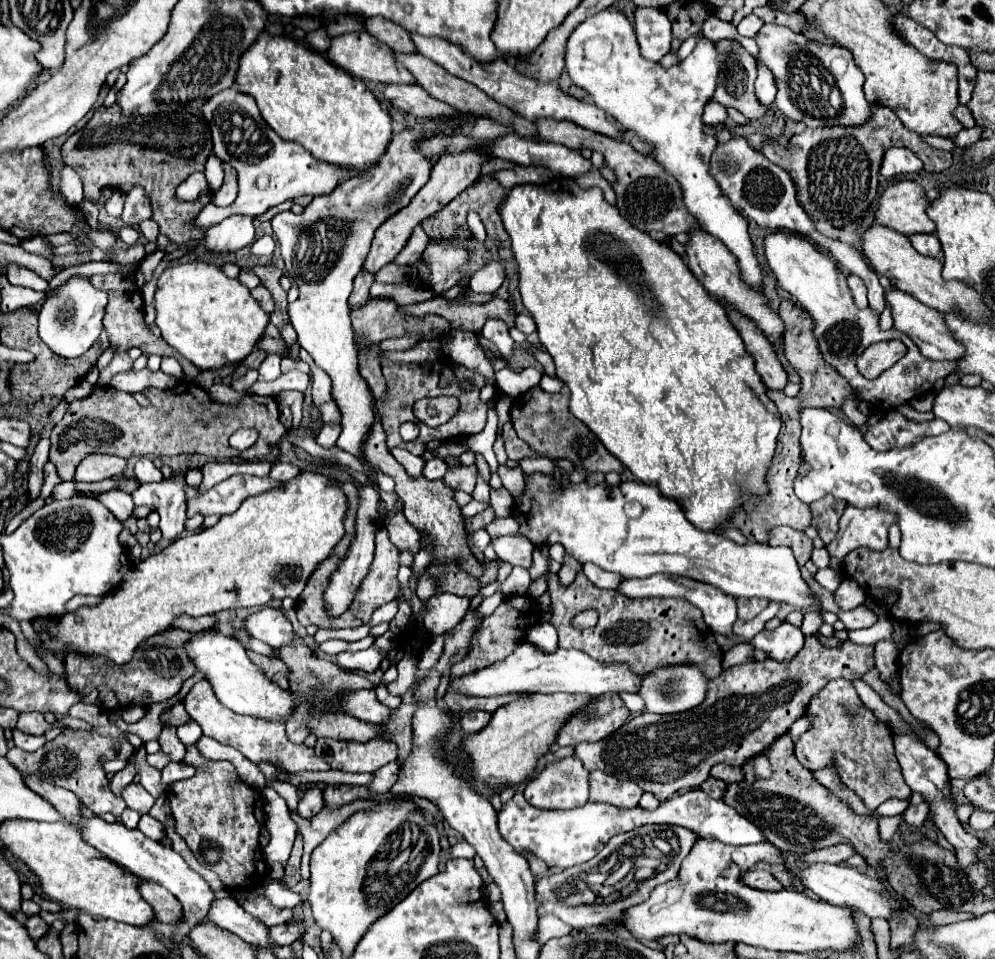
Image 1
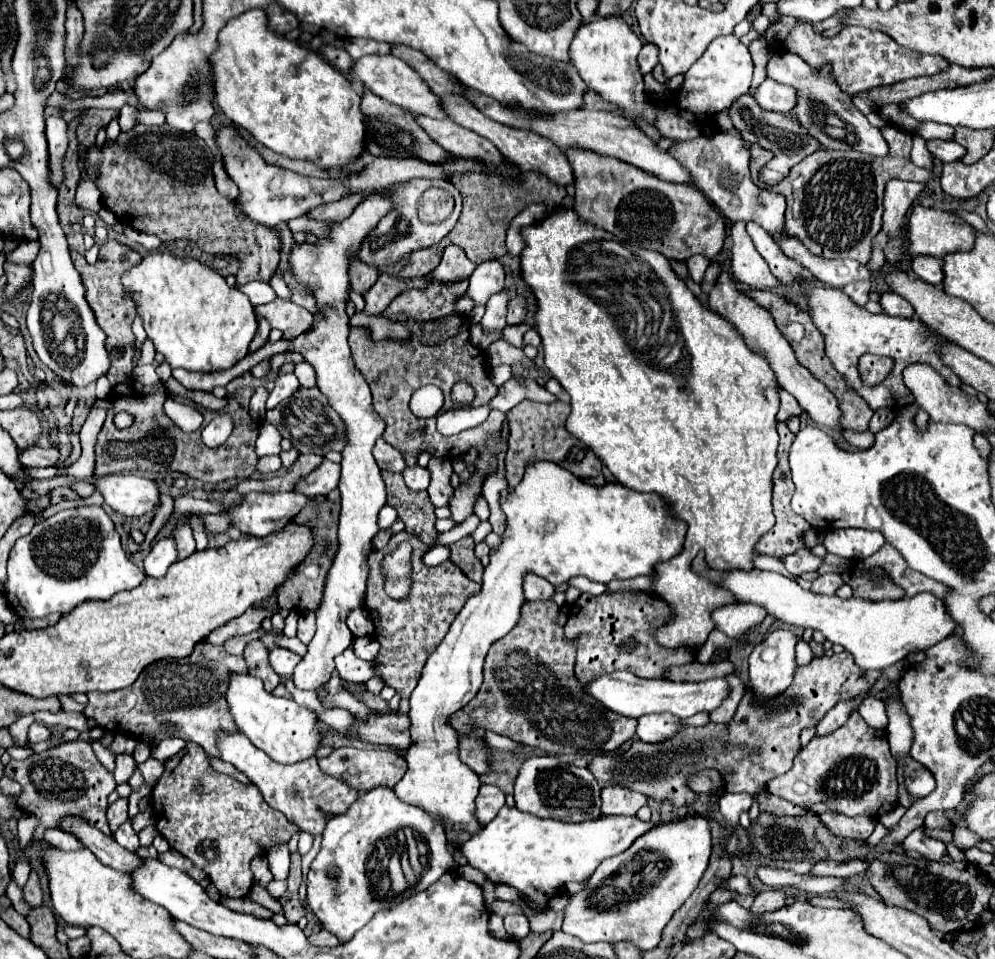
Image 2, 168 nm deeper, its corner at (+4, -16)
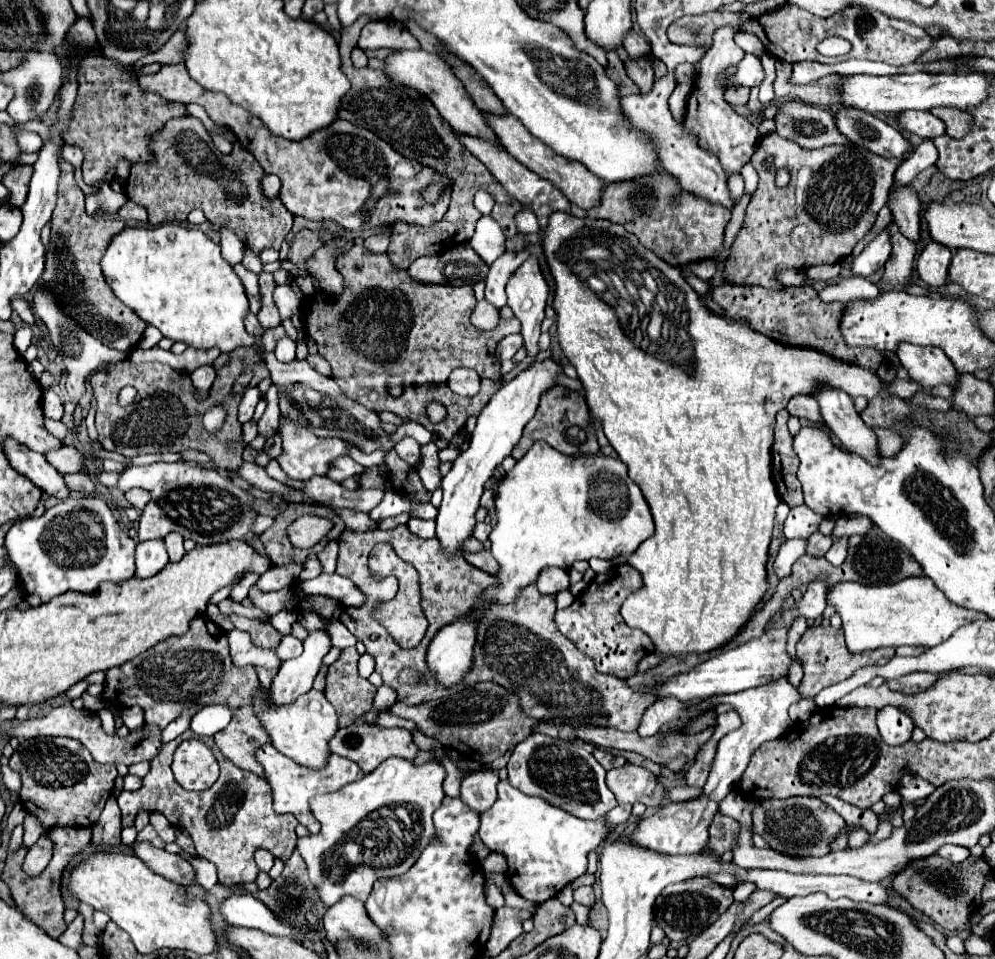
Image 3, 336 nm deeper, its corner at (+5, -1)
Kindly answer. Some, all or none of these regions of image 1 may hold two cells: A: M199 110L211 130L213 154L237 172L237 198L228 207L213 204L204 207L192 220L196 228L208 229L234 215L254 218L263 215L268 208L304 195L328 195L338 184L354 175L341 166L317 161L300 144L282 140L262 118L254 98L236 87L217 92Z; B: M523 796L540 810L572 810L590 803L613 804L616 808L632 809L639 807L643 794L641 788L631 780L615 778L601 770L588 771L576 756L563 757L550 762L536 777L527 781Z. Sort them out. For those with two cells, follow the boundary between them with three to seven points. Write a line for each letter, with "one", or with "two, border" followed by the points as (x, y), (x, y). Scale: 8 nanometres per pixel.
A: one
B: two, border (589, 771), (588, 786), (588, 801)

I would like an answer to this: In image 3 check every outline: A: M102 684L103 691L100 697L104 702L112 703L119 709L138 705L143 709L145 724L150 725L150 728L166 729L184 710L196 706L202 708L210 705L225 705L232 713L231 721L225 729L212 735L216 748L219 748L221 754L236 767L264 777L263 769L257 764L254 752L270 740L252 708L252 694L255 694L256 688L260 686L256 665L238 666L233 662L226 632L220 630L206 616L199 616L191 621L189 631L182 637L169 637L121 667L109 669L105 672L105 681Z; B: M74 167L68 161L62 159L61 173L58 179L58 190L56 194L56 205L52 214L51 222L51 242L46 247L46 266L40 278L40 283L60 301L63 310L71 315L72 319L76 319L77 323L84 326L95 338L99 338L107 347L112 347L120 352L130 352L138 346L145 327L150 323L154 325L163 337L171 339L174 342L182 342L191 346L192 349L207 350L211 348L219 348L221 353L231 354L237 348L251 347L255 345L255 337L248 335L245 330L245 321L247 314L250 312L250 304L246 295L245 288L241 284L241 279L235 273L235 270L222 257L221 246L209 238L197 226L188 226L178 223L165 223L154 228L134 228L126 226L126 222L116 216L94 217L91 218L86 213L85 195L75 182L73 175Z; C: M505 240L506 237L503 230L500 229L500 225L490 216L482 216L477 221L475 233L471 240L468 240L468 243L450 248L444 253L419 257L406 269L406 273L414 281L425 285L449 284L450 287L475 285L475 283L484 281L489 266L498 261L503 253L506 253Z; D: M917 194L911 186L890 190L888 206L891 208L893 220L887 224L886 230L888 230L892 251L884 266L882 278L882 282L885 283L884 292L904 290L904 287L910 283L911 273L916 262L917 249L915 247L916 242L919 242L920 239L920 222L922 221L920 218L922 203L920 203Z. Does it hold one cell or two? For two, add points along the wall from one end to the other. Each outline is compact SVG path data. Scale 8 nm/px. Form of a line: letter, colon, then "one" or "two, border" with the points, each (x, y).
A: one
B: two, border (126, 228), (109, 242), (100, 261), (101, 271), (110, 289), (147, 324)
C: two, border (468, 241), (469, 246), (488, 266)
D: two, border (893, 218), (898, 228), (915, 242)

